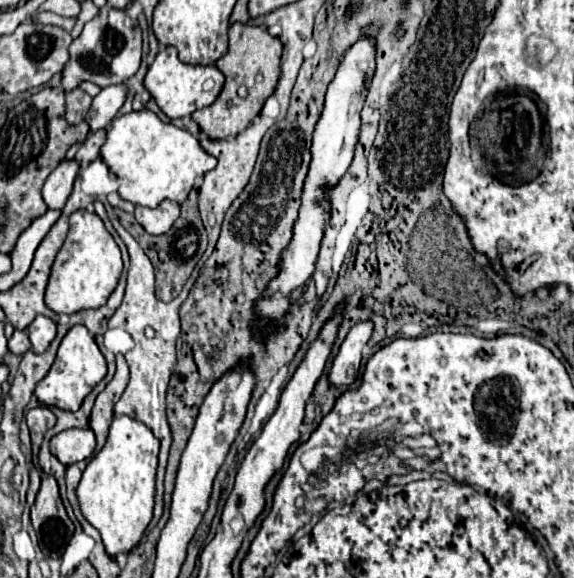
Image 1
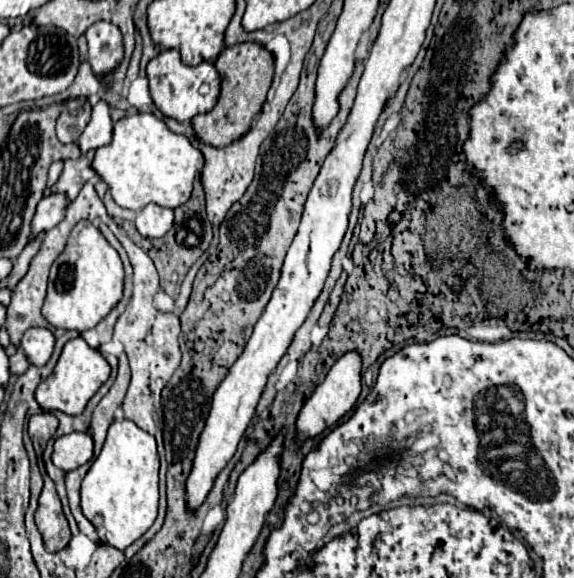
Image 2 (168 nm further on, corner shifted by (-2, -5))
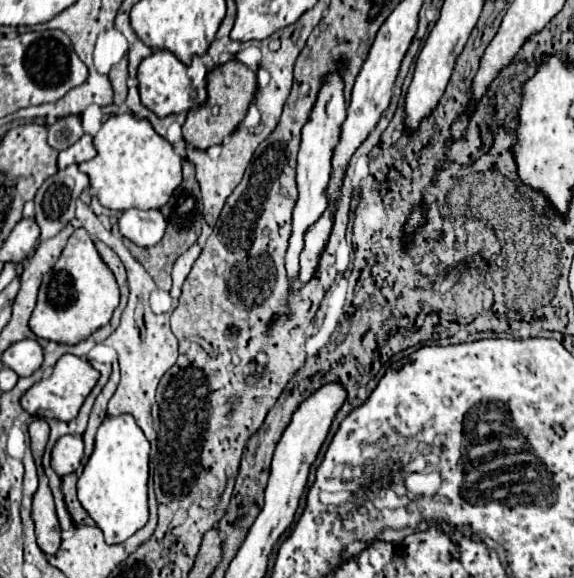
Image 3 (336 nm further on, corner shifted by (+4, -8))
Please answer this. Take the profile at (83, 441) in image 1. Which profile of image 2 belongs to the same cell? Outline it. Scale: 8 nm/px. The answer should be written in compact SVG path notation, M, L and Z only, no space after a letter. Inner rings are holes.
M90 433L62 435L54 441L52 461L62 471L72 471L92 459L92 449L94 449L94 441Z

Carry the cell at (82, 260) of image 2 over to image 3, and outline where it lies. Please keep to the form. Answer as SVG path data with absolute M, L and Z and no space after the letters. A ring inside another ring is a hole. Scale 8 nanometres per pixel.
M78 228L62 250L60 260L42 278L38 304L30 318L30 330L38 338L74 346L92 336L104 324L108 324L112 312L118 308L118 302L120 292L114 274L102 262L88 232L84 228Z

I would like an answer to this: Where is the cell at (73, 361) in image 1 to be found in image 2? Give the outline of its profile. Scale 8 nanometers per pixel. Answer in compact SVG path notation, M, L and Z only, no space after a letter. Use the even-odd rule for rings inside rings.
M76 337L64 345L52 375L38 385L36 401L44 411L62 411L66 415L80 415L86 403L92 399L92 395L102 387L102 383L108 377L110 377L108 361L96 349L92 349L82 337Z

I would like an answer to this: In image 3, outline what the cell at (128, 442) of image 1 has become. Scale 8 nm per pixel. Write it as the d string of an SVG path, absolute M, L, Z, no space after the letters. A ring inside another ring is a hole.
M108 416L100 424L94 452L78 478L78 500L104 532L108 544L124 542L148 522L148 454L150 442L132 416Z

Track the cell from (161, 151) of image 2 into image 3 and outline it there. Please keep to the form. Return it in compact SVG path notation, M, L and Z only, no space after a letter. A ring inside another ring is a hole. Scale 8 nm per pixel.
M112 114L100 128L100 132L94 136L94 148L96 156L88 162L80 164L80 170L90 178L90 188L96 190L96 198L104 208L122 212L128 208L140 208L140 210L150 210L150 208L162 208L176 186L182 182L182 158L174 152L170 142L166 142L160 134L154 132L152 124L148 120L140 120L132 114Z

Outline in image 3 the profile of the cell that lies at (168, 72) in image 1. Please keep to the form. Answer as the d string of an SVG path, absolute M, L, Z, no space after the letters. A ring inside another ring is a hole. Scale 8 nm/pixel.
M158 50L152 56L144 58L138 66L138 90L142 104L160 118L182 114L194 106L200 106L206 100L206 72L208 70L202 64L200 56L194 56L192 66L186 66L172 52Z

